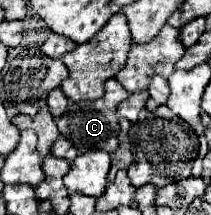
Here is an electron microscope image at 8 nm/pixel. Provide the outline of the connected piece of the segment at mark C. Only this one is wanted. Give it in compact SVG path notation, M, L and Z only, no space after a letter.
M109 78L105 82L105 96L95 102L75 102L69 104L67 112L57 120L59 132L77 148L79 154L89 152L89 150L103 150L113 154L119 146L117 136L119 136L119 116L117 116L117 106L129 96L129 92L117 82L117 78Z

